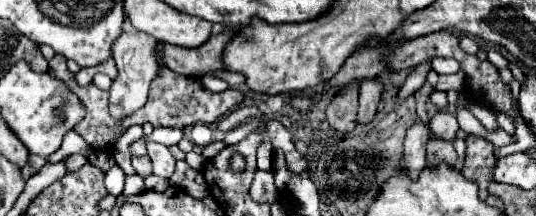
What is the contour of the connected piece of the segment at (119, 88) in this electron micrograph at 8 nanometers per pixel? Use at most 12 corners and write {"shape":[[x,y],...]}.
{"shape":[[123,22],[109,94],[117,118],[145,106],[157,40]]}

